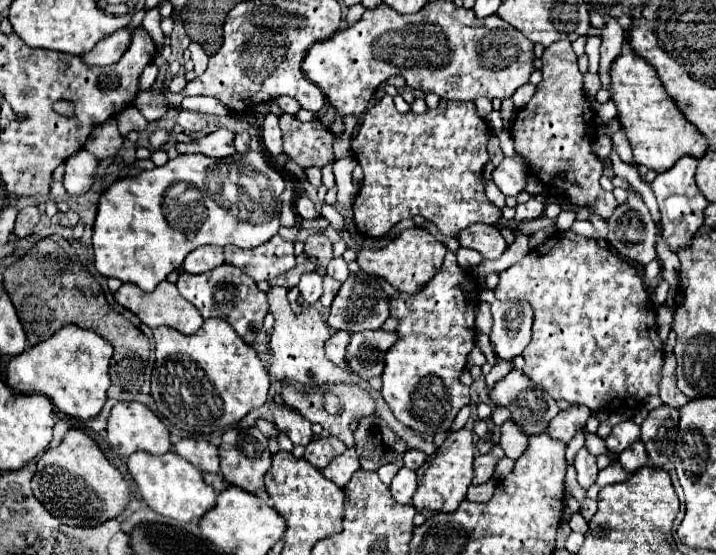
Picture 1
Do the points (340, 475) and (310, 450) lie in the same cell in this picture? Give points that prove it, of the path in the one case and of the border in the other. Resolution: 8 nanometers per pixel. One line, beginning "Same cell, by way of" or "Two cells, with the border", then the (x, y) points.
Two cells, with the border (322, 470), (325, 469), (325, 467), (333, 459), (335, 459), (335, 457), (342, 455), (348, 449)

